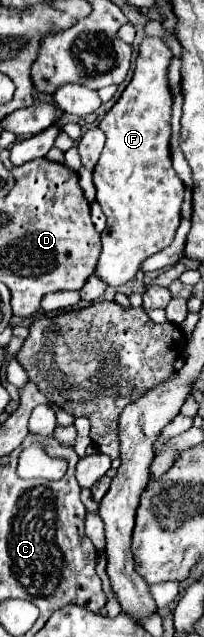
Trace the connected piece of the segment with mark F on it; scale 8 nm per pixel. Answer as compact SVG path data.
M145 37L139 45L131 83L99 123L107 141L101 159L93 169L93 183L97 189L97 201L107 215L107 227L101 233L103 249L95 267L95 277L107 287L119 287L135 279L141 263L153 253L169 247L179 227L185 185L177 177L169 155L169 63L171 51L167 45L161 39Z

